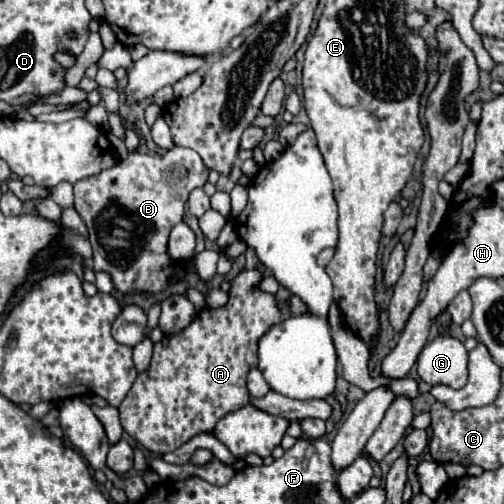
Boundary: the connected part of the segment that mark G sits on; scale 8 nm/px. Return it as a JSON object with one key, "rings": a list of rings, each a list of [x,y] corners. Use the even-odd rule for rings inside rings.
{"rings":[[[440,333],[422,349],[418,375],[428,385],[464,387],[468,381],[468,351],[464,343],[448,333]]]}

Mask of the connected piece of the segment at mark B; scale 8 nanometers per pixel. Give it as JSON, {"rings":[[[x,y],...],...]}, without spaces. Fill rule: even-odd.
{"rings":[[[128,125],[124,127],[124,143],[130,151],[128,159],[120,161],[112,169],[102,171],[96,177],[82,179],[74,185],[74,209],[80,213],[90,233],[90,243],[94,249],[94,271],[108,271],[120,293],[158,293],[168,287],[166,279],[170,275],[184,275],[180,271],[180,265],[172,263],[166,255],[166,243],[170,229],[182,221],[184,205],[188,201],[190,191],[196,187],[204,187],[210,169],[202,163],[196,151],[184,147],[172,147],[164,157],[138,153],[136,131]]]}

